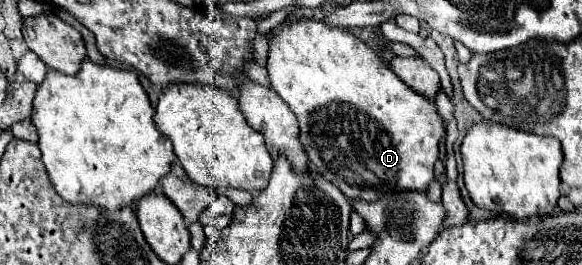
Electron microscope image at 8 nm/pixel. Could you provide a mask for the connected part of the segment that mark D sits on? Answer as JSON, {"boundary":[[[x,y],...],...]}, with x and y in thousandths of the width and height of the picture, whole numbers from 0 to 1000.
{"boundary":[[[519,64],[488,79],[464,109],[464,125],[457,223],[460,306],[512,442],[519,555],[546,653],[601,751],[646,758],[677,713],[735,706],[746,675],[746,615],[756,577],[753,547],[763,509],[759,442],[742,381],[691,313],[649,200],[595,109],[574,109],[574,94],[553,94],[546,72]]]}

